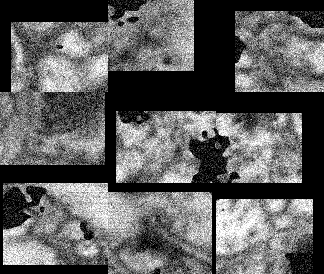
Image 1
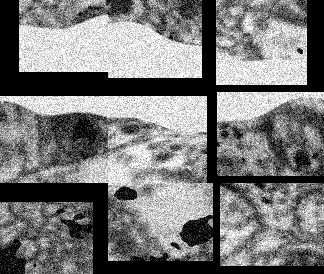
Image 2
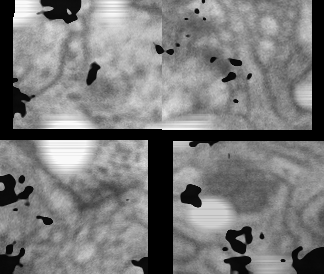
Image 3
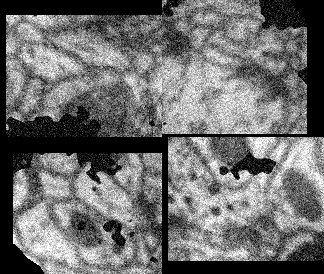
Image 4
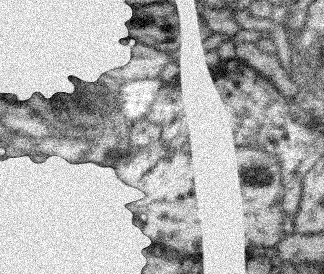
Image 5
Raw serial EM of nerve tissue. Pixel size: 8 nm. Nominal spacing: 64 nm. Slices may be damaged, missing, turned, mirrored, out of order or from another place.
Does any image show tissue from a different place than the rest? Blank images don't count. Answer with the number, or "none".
none

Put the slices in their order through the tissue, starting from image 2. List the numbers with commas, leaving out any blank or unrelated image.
2, 1, 3, 5, 4

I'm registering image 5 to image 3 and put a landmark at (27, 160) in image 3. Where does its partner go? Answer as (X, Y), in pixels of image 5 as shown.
(303, 103)

